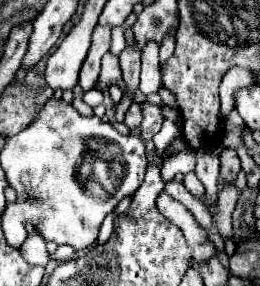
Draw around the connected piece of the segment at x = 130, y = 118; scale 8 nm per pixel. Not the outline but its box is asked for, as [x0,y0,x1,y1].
[125,103,143,131]

